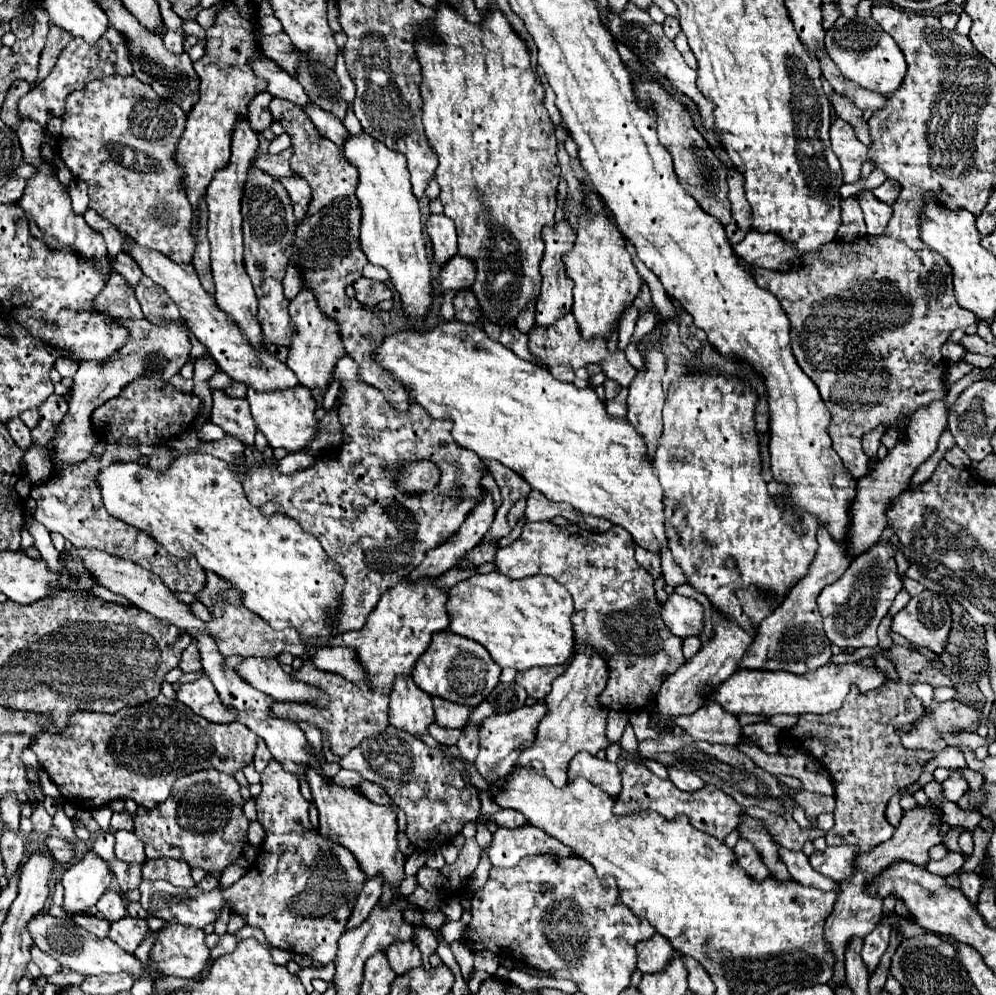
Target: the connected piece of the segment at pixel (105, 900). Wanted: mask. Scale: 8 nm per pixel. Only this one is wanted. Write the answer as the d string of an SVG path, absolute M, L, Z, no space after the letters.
M105 891L105 895L101 895L101 899L97 901L97 909L111 923L117 919L123 919L127 915L127 911L121 903L121 895L117 891Z

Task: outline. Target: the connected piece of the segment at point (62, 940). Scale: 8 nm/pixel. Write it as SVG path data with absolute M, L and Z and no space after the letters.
M41 913L41 915L35 915L27 923L27 931L31 933L35 945L43 953L57 959L61 963L61 967L81 973L85 977L87 975L103 975L103 973L119 973L119 971L131 971L135 979L141 975L143 965L139 963L139 959L135 955L123 951L111 939L99 939L99 937L91 935L87 929L79 927L73 919L61 919L61 917L51 917L47 913Z

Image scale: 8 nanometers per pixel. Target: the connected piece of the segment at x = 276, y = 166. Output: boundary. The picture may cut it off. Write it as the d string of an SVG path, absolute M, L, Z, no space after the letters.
M291 146L279 155L265 153L265 155L259 155L253 159L253 167L269 173L271 177L289 177L289 175L293 175L293 171L289 167L291 155L293 155L293 147Z

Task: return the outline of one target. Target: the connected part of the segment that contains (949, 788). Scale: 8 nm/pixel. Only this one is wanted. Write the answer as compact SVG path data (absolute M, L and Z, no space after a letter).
M953 771L953 773L943 781L943 791L945 791L945 797L947 797L949 801L959 801L959 799L967 793L967 789L969 789L967 781L965 781L957 771Z

